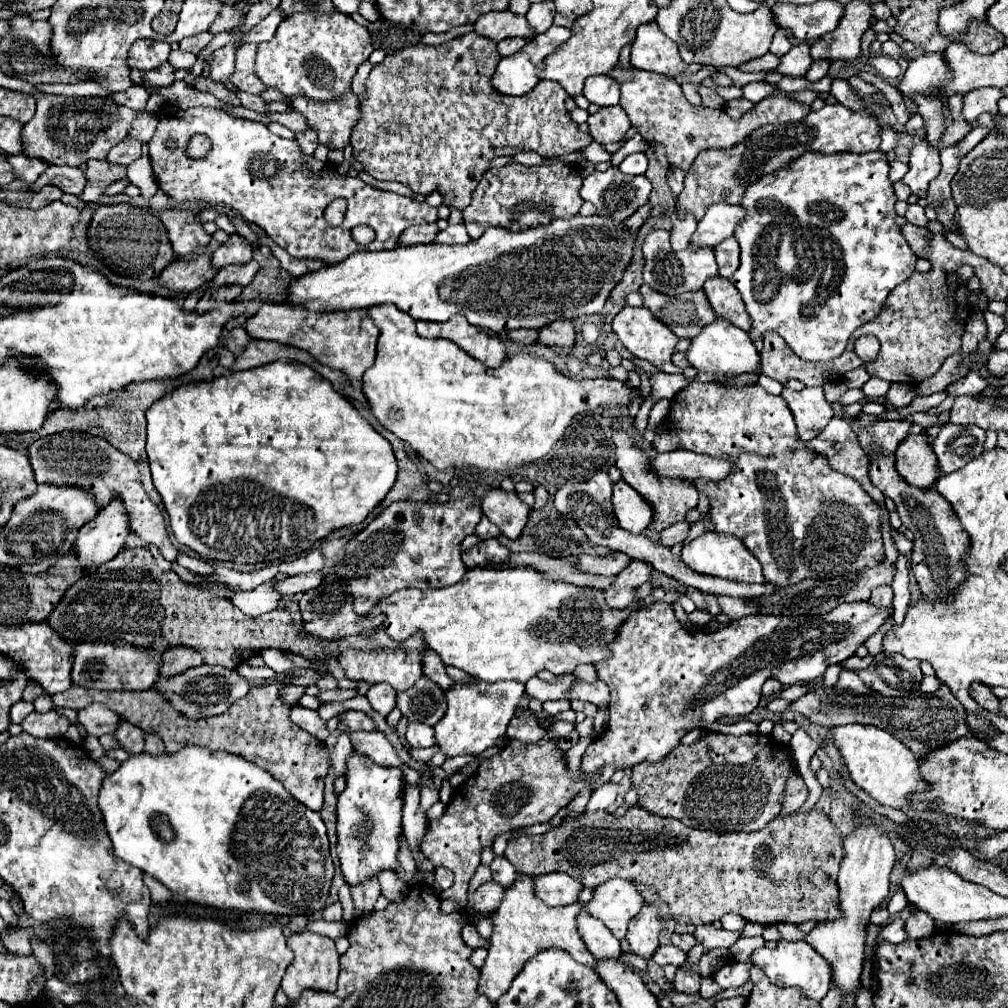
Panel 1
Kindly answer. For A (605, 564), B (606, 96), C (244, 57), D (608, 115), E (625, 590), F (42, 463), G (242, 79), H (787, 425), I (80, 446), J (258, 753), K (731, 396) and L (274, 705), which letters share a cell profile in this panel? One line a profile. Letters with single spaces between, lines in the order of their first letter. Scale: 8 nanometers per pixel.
A
B
C G
D
E
F I
H K
J L

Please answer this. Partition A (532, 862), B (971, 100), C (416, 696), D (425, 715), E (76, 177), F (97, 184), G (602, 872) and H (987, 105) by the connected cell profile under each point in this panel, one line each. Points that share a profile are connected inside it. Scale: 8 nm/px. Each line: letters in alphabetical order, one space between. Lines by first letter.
A G
B H
C D
E
F

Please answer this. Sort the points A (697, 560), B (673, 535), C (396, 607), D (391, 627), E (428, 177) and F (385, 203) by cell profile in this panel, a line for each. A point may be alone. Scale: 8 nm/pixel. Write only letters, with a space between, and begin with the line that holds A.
A
B
C D
E
F

